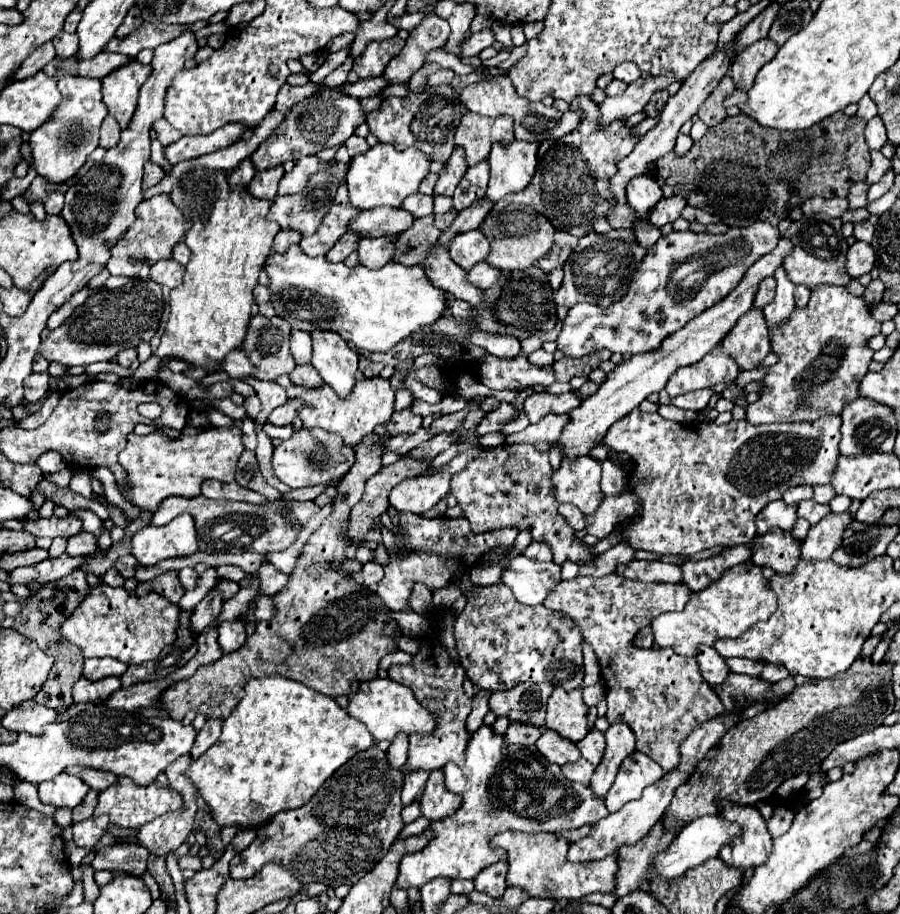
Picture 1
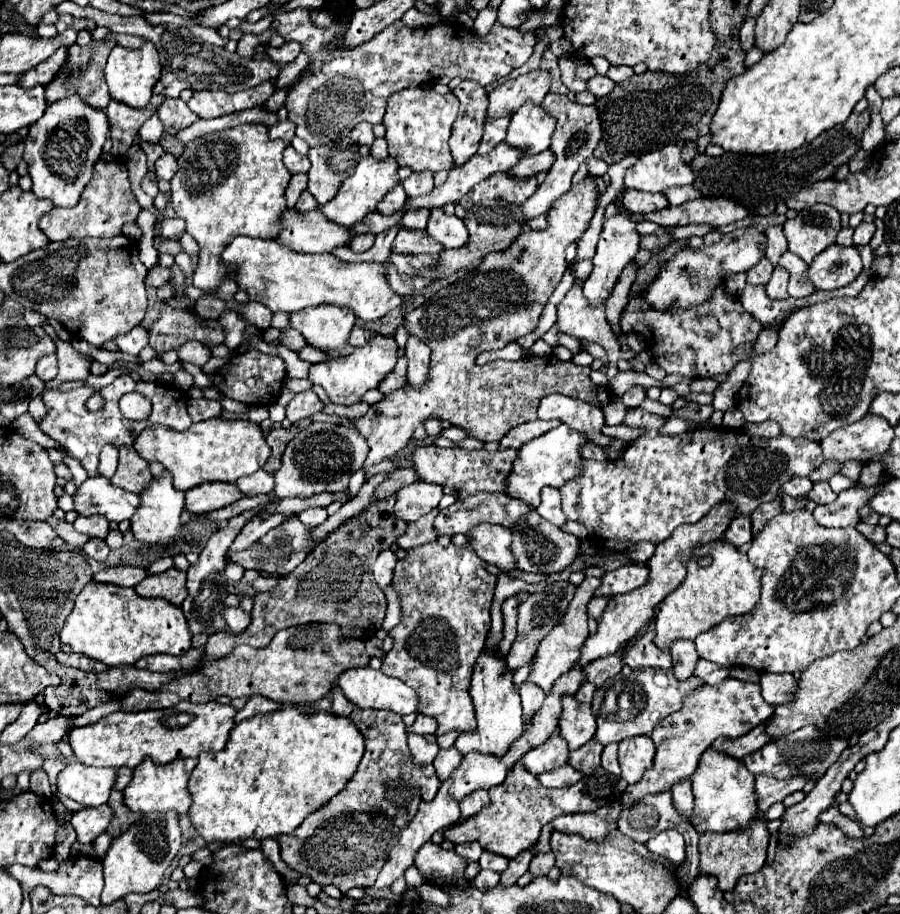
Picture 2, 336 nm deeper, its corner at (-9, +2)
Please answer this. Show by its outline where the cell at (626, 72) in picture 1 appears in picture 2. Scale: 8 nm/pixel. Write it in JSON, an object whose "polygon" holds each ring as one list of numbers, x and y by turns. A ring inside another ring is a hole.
{"polygon":[[612,65,610,69,608,69,608,73,606,73,612,81,616,81,616,83,620,83,620,81,624,81,624,79,628,79,628,77,632,77,634,75,634,71,632,71,632,67,626,67,626,65]]}

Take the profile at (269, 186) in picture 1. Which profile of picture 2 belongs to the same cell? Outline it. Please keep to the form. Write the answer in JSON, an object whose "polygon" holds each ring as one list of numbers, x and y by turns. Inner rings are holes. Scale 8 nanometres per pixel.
{"polygon":[[288,145,288,147,284,149,284,165,286,165,286,169,288,169,290,173,308,173,308,169,310,169,308,157,296,153,292,145]]}

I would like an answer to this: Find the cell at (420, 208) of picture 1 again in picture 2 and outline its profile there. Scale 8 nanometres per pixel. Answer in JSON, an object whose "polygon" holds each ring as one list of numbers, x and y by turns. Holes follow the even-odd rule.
{"polygon":[[420,209,420,211,408,211,404,215,404,219,400,221,402,227,406,229,424,229,428,223,428,209]]}

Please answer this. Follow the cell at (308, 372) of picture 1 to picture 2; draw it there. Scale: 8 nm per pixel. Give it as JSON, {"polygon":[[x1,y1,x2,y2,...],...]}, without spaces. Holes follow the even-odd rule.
{"polygon":[[294,327,282,329,278,341,280,341,282,345,286,345,288,349,292,349,292,351,300,351,300,349,306,345,306,343,304,343,304,337,302,337]]}

